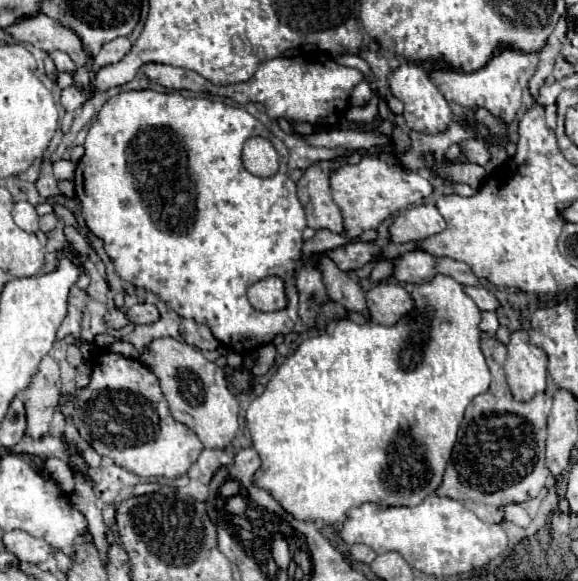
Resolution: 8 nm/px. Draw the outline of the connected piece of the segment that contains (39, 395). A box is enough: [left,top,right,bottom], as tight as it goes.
[22,356,62,440]

